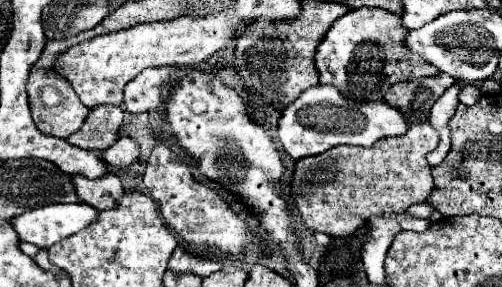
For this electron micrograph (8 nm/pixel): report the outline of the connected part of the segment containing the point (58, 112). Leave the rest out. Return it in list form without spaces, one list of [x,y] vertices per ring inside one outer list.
[[[32,68],[26,90],[28,90],[32,118],[42,134],[50,134],[50,136],[66,140],[70,134],[74,134],[82,126],[82,122],[86,120],[86,116],[90,112],[90,108],[86,108],[80,102],[76,92],[72,92],[72,86],[68,84],[68,80],[64,80],[62,76],[56,76],[56,72]]]

